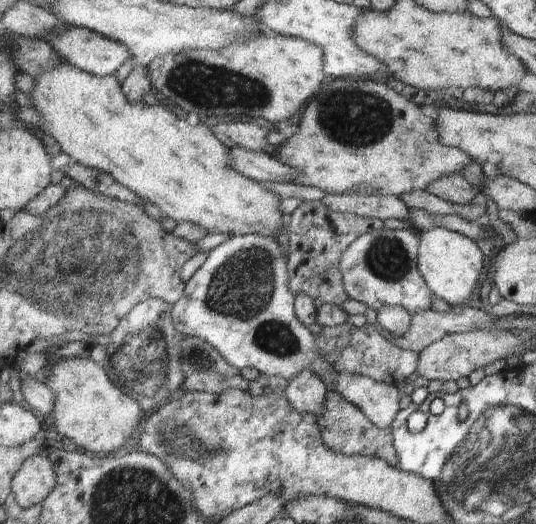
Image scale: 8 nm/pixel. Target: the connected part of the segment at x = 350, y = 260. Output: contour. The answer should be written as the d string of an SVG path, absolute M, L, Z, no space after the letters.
M409 227L394 231L383 228L355 239L351 246L340 253L339 259L342 288L349 295L349 300L359 301L360 308L375 312L381 307L393 305L405 309L407 313L430 309L433 293L415 267L417 249L419 237Z

